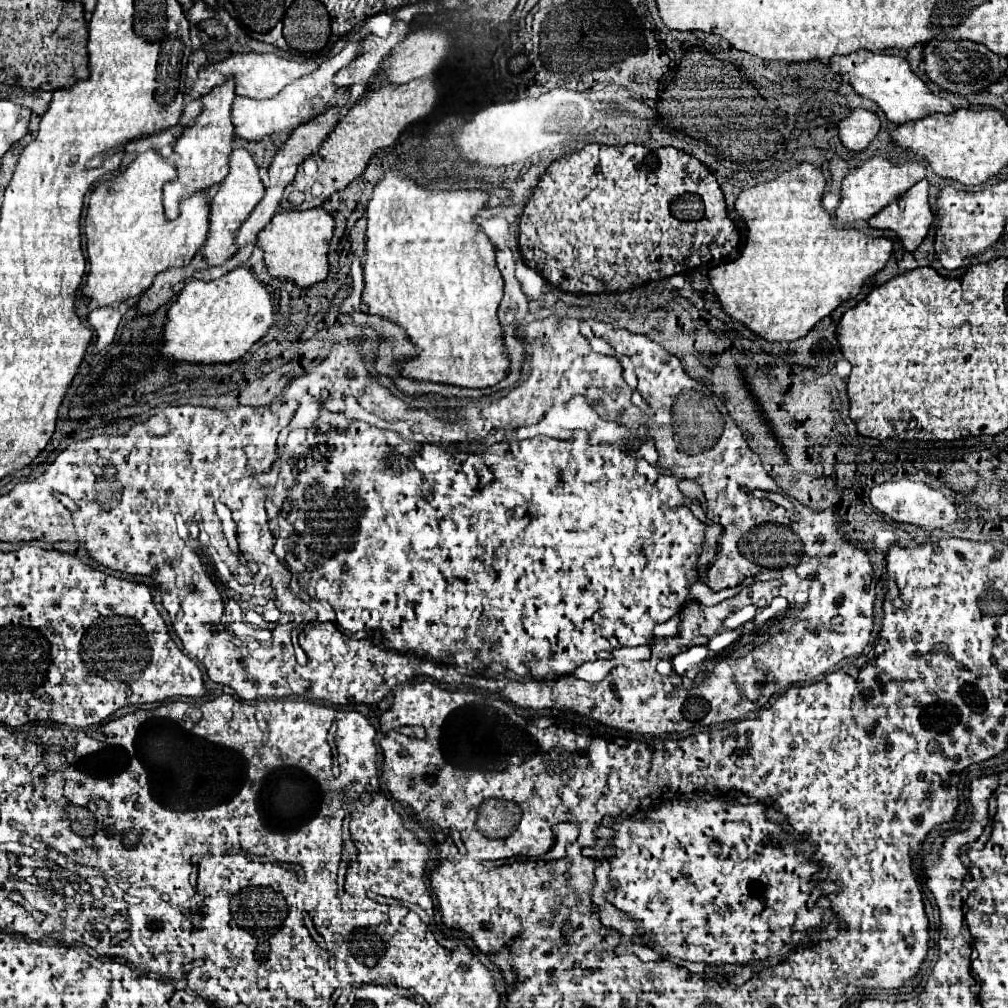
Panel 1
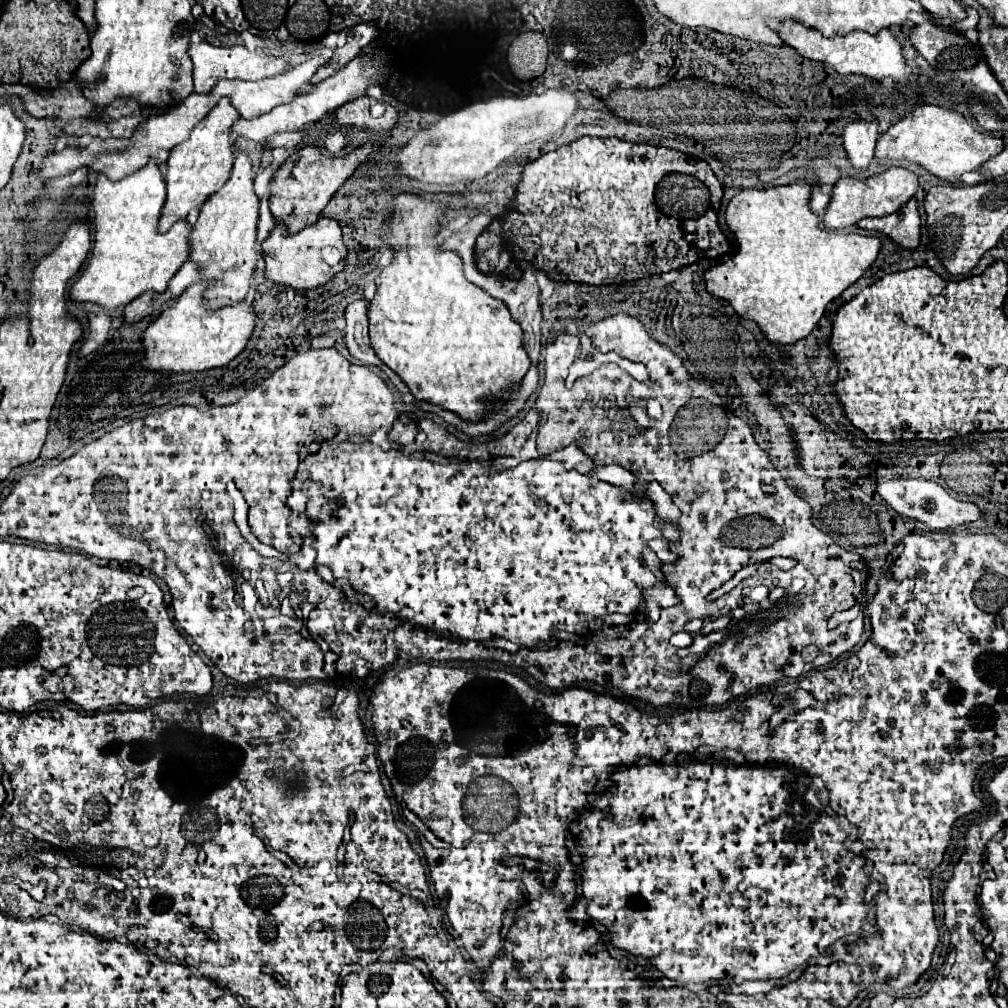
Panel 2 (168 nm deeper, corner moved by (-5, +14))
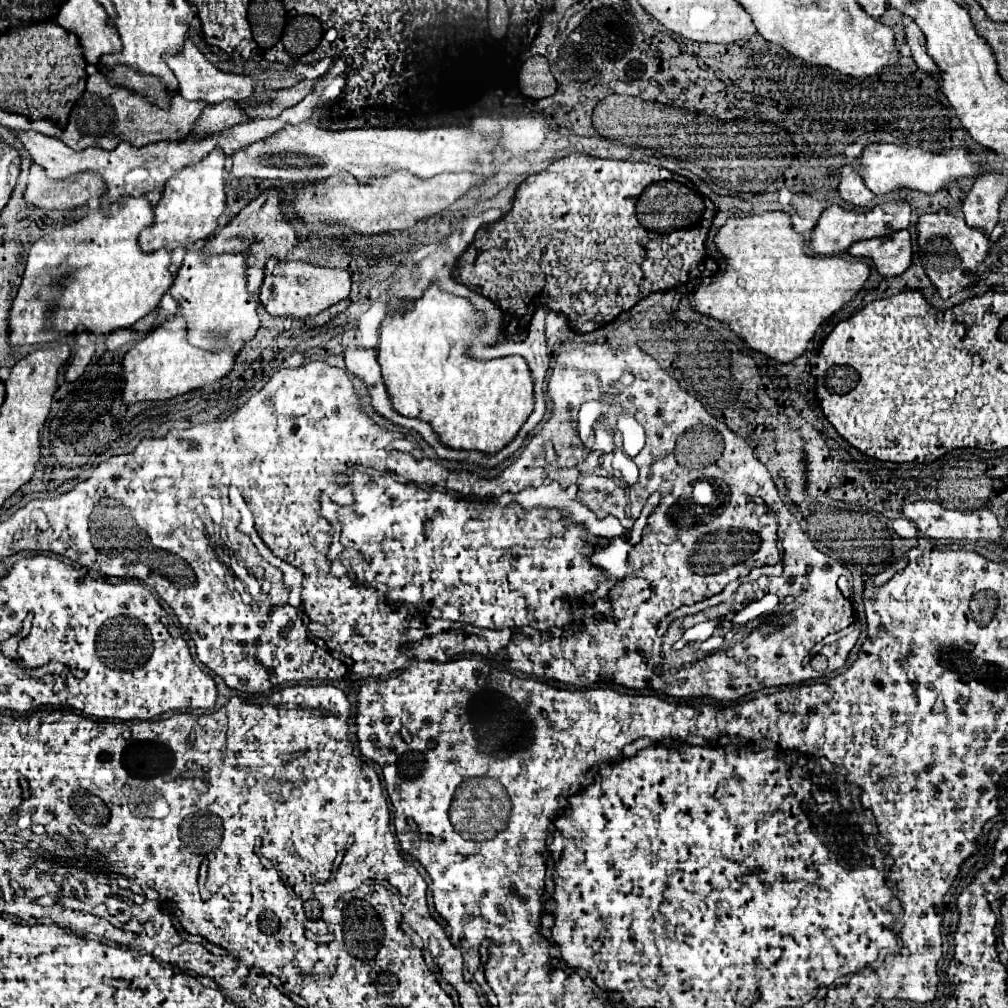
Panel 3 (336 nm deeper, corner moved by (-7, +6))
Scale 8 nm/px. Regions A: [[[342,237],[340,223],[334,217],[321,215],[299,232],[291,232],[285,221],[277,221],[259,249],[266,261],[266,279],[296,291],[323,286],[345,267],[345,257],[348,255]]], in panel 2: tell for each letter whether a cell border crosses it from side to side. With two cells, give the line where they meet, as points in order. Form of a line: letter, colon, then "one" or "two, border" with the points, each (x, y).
A: one

